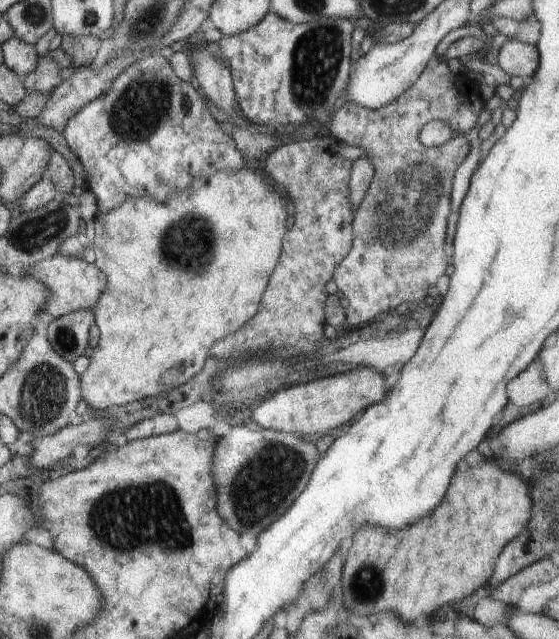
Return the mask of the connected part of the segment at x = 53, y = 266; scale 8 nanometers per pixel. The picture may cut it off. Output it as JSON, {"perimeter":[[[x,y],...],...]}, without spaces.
{"perimeter":[[[60,254],[44,261],[37,261],[25,273],[25,276],[33,277],[47,287],[50,292],[50,299],[43,312],[50,314],[54,318],[80,310],[91,311],[99,302],[100,296],[104,293],[104,288],[108,287],[103,273],[94,264],[88,264],[83,259]]]}

